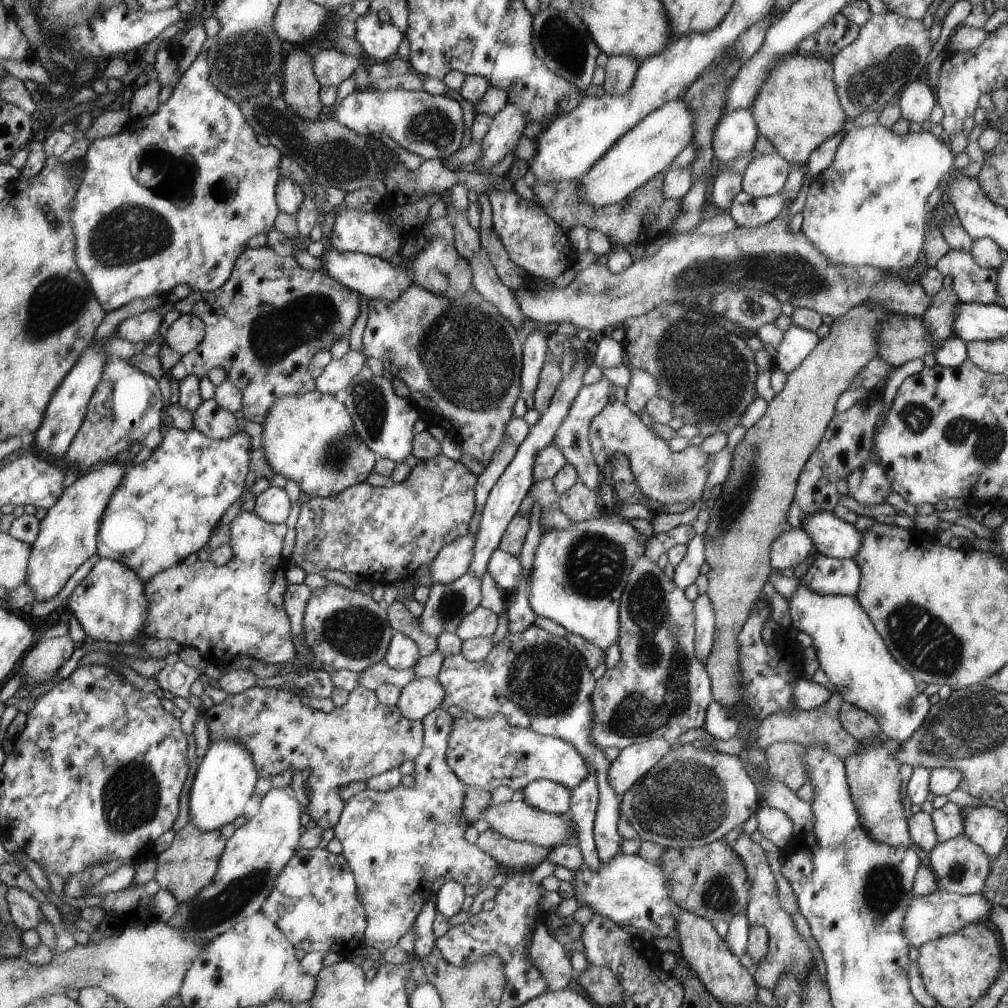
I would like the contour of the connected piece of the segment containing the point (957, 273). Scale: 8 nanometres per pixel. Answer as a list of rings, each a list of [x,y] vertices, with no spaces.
[[[950,249],[936,264],[938,272],[943,277],[952,278],[953,291],[962,303],[1001,304],[998,296],[997,270],[987,269],[976,264],[973,256],[968,251],[955,251]]]

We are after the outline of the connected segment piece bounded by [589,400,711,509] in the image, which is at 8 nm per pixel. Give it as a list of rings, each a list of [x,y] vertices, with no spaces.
[[[608,401],[608,404],[592,419],[589,430],[589,441],[594,453],[596,464],[602,469],[603,461],[609,461],[613,454],[624,453],[630,461],[631,471],[634,473],[635,480],[642,489],[644,496],[650,501],[662,504],[666,509],[671,504],[683,503],[691,500],[693,506],[702,497],[704,484],[706,484],[708,472],[708,455],[702,453],[698,446],[687,446],[681,452],[674,453],[668,447],[668,434],[657,427],[650,428],[642,423],[640,416],[633,413],[628,405],[621,401]]]

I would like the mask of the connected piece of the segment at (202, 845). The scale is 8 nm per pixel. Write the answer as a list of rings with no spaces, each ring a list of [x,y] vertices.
[[[192,823],[186,824],[175,832],[170,847],[156,855],[157,862],[155,880],[160,888],[169,890],[178,903],[186,902],[197,892],[212,882],[217,874],[217,866],[227,843],[226,837],[219,830],[202,832]]]

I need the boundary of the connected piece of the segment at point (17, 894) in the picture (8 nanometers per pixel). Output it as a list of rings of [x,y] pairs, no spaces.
[[[9,887],[7,901],[14,925],[22,932],[36,928],[45,920],[41,904],[29,893],[22,889]]]

